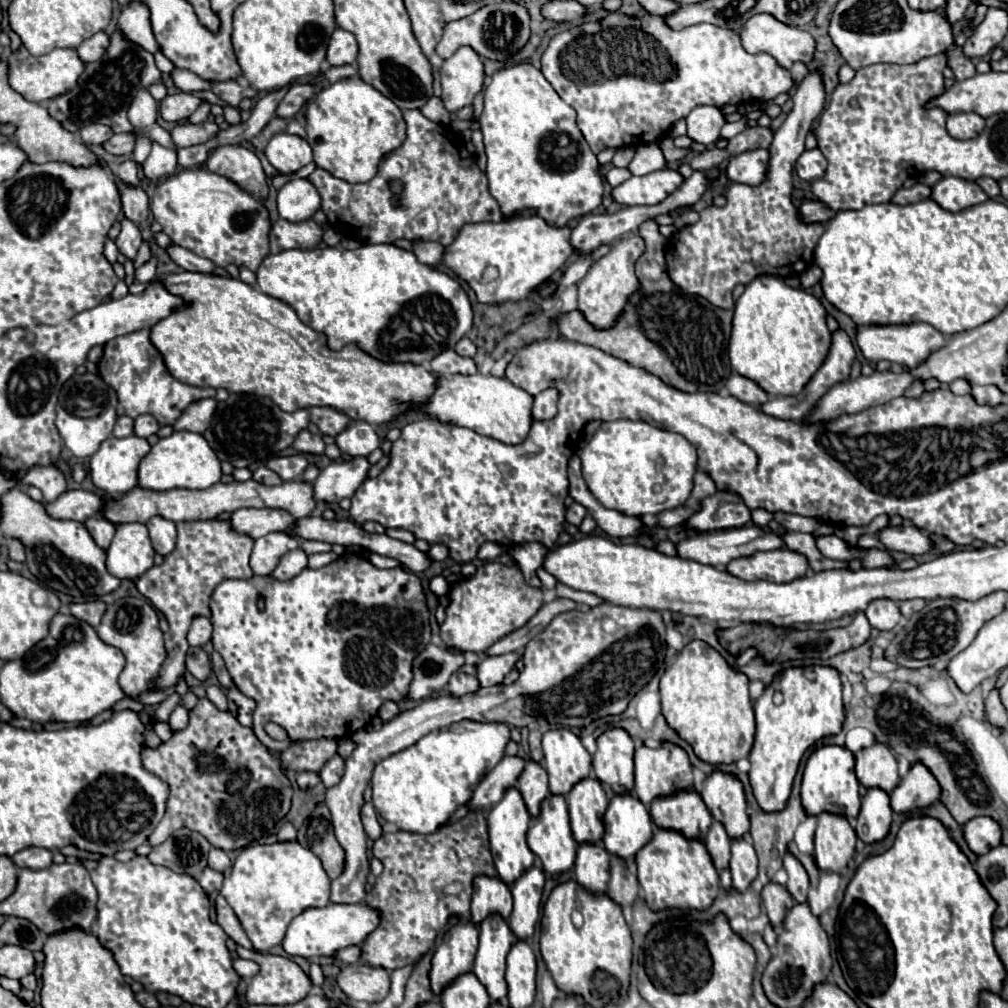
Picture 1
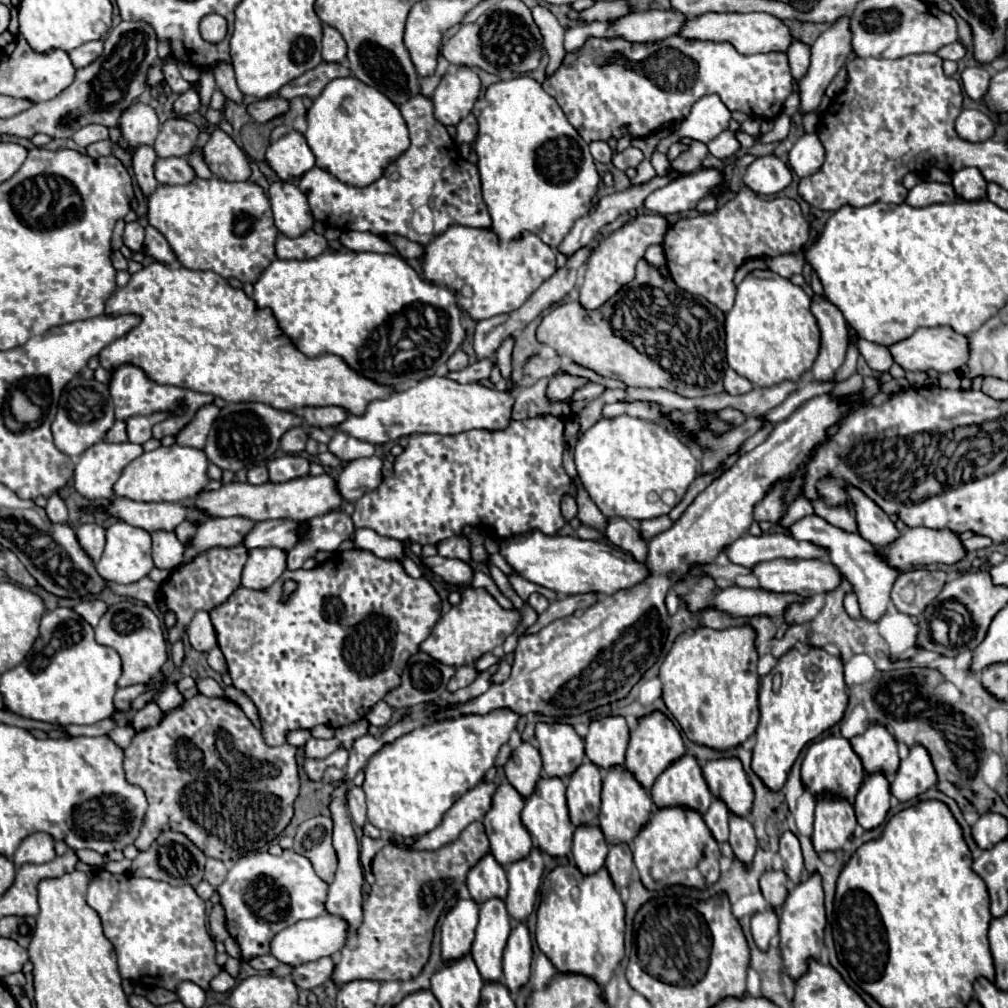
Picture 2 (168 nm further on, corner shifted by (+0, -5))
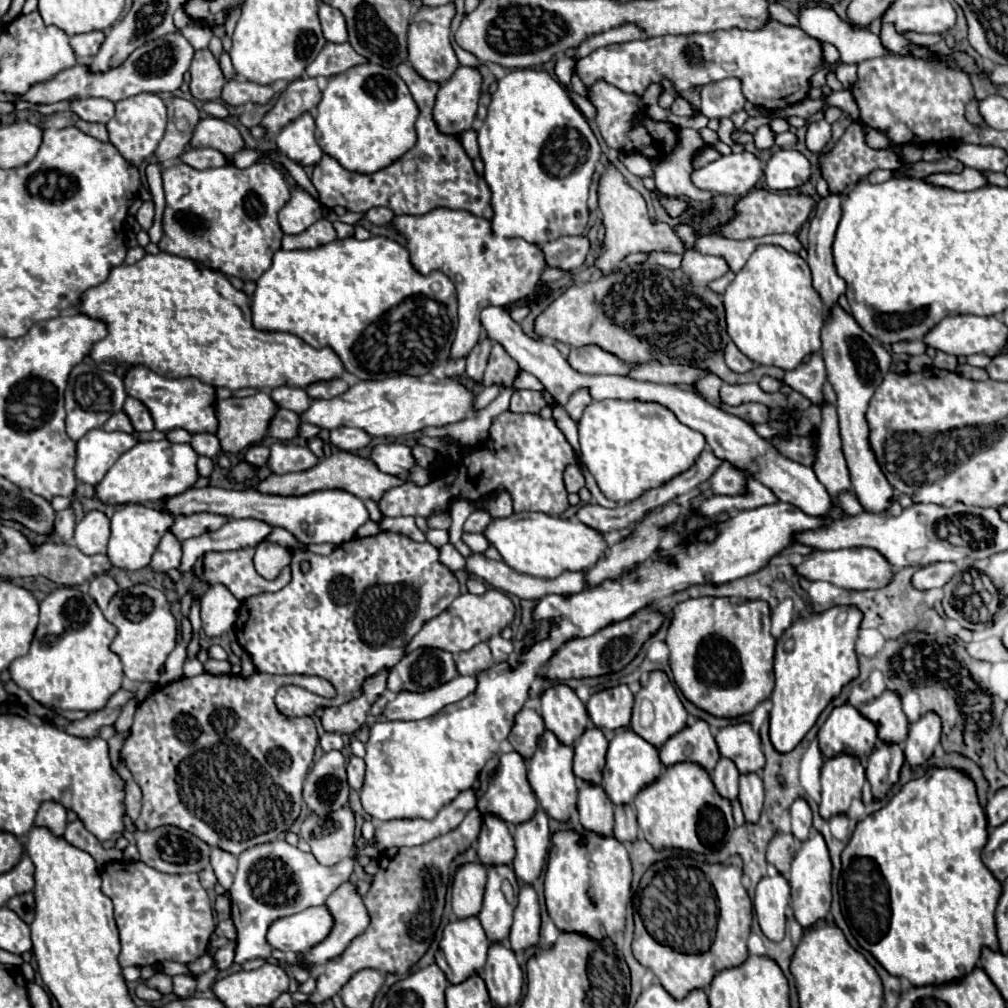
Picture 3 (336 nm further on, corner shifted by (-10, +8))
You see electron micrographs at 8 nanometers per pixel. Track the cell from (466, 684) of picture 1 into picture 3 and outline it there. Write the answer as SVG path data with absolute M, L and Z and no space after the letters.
M481 642L477 646L473 646L467 652L459 652L455 654L455 664L461 676L473 676L479 670L483 670L483 666L491 666L491 650L487 646L487 642Z

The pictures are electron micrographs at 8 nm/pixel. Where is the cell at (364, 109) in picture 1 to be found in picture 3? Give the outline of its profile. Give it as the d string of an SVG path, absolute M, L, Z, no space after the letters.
M367 62L329 78L329 86L323 90L323 98L317 106L315 140L321 150L343 168L373 174L415 146L417 114L417 104L395 68Z

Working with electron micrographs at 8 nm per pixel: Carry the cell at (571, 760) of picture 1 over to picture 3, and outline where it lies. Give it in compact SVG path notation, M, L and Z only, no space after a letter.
M553 684L541 694L541 716L545 726L567 746L571 746L589 724L585 704L565 684Z

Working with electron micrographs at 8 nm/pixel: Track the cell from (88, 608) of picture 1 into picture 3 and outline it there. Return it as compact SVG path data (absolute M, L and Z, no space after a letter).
M101 574L101 576L97 576L97 578L93 578L93 580L91 580L89 594L91 594L91 596L93 596L93 600L99 604L99 608L101 608L101 610L105 610L105 608L107 608L107 604L109 604L109 600L115 596L115 592L117 592L117 590L119 590L117 582L115 582L111 576Z

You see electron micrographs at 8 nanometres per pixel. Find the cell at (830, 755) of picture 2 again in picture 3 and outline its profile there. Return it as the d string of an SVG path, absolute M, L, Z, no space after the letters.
M847 702L831 710L817 738L825 758L839 754L839 750L855 750L855 754L863 758L875 748L877 726Z

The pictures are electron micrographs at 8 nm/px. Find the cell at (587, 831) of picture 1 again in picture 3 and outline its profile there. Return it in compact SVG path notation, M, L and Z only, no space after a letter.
M589 726L573 746L573 772L581 780L599 782L601 772L605 766L605 752L607 752L607 736L601 728Z

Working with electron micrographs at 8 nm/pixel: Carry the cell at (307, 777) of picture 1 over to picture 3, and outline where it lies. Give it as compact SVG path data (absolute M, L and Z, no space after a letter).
M325 732L325 734L321 736L321 746L323 746L325 752L327 752L327 750L341 750L341 748L343 748L343 740L341 740L341 736L335 734L335 732Z

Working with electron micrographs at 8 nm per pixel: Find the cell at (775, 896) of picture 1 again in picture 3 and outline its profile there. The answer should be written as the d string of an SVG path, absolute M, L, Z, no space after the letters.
M777 832L767 846L767 860L781 872L787 874L789 866L791 866L791 858L795 856L795 846L799 846L799 840L793 834L785 834L785 832Z

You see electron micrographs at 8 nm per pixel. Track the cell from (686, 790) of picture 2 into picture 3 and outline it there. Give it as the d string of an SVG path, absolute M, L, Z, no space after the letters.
M695 720L691 726L685 726L677 734L673 734L663 746L659 746L659 756L663 766L691 760L699 762L705 770L711 772L721 754L713 734L709 732L709 724L705 720Z

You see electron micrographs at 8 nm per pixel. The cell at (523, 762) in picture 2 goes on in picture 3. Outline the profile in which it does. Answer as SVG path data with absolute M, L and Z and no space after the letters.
M523 706L515 716L515 724L509 734L509 742L519 754L529 758L531 750L535 750L535 738L539 738L539 734L543 734L543 730L545 730L545 722L539 716L539 712Z

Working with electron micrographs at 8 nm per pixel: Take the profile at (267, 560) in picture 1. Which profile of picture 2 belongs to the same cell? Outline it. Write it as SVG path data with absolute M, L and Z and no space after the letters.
M277 547L267 549L253 549L249 551L249 559L243 567L243 585L247 589L265 589L275 583L285 567L287 553Z

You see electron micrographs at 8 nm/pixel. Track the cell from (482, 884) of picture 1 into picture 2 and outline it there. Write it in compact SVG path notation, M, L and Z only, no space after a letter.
M487 855L477 863L469 875L467 875L467 887L471 893L471 899L475 903L485 903L487 899L505 899L507 897L507 877L505 867L501 867L493 855Z

